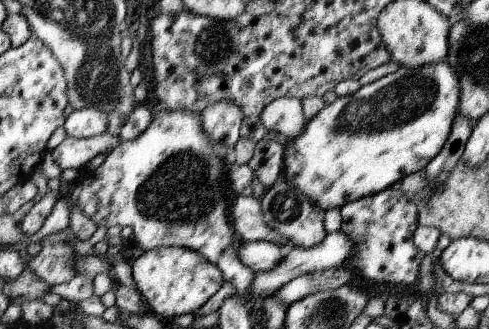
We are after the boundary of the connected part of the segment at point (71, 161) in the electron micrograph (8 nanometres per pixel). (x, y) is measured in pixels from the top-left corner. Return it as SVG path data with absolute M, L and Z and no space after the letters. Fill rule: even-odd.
M103 132L87 139L71 139L63 137L61 143L50 150L51 159L63 169L80 171L85 163L91 161L95 155L108 154L113 147L119 145L119 135Z

